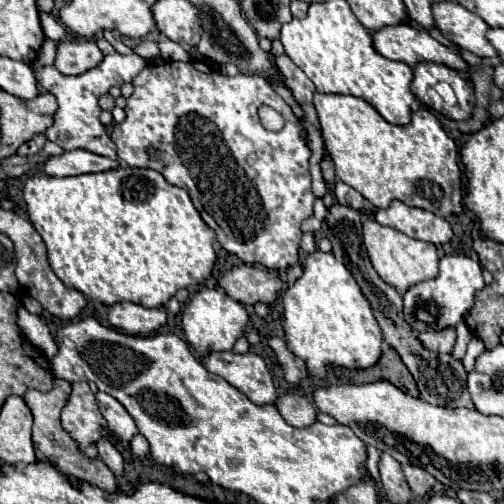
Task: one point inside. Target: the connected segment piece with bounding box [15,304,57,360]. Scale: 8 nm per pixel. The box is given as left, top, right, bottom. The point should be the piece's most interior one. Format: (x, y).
(31, 326)

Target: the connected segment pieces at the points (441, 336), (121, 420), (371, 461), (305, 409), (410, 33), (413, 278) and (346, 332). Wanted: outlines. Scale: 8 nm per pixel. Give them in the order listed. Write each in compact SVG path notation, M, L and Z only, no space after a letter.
M443 328L439 332L421 332L419 340L435 352L451 352L455 346L455 328Z
M97 392L97 406L99 406L103 418L107 420L109 432L115 438L119 438L121 442L129 444L139 434L139 430L135 426L135 420L131 418L131 414L113 396L109 396L105 392Z
M367 446L367 468L369 468L369 472L371 472L371 476L377 480L377 484L379 484L379 472L377 472L377 462L379 462L379 450L377 448L371 448L371 446Z
M287 392L287 394L279 396L277 410L281 412L281 416L291 426L297 426L297 428L303 428L303 426L313 424L315 414L317 414L315 408L313 408L313 404L305 396L301 396L297 392Z
M409 24L383 26L375 30L373 48L385 58L399 60L409 66L417 62L435 62L435 64L445 64L455 70L467 68L459 52L445 48L441 42L433 40L427 32L417 30Z
M369 218L363 222L363 244L367 248L369 260L371 260L373 268L377 270L377 274L389 286L397 288L401 294L407 292L411 286L437 276L439 256L437 256L437 248L431 242L409 238L407 234L403 234L395 228L389 228L389 226L381 226L379 222Z
M313 252L303 262L301 278L287 288L283 296L283 332L287 348L305 362L309 376L325 378L327 366L341 366L341 368L371 368L381 356L381 328L371 312L369 302L361 294L353 274L335 260L333 254Z

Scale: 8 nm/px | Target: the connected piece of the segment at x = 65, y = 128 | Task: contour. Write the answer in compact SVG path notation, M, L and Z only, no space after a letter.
M111 54L111 56L105 56L99 66L95 66L95 68L91 68L85 74L79 74L79 76L65 76L55 66L45 66L41 70L35 70L37 82L47 92L53 92L57 96L57 104L59 104L59 110L57 110L55 120L53 120L53 126L47 128L45 136L49 140L57 142L59 146L63 146L65 150L83 148L83 150L107 156L111 160L117 160L115 144L113 144L113 140L109 138L105 126L99 120L101 108L99 108L97 100L111 86L123 86L125 78L135 78L137 72L141 72L145 66L147 66L147 60L137 56L137 54L131 54L131 56Z

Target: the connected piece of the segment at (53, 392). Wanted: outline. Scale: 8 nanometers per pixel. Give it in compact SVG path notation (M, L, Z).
M55 378L53 380L53 388L49 392L39 392L39 390L29 390L23 400L27 402L27 406L33 412L35 424L33 424L33 444L35 448L49 460L53 462L63 474L75 476L79 480L87 480L95 486L99 486L101 490L113 492L117 488L117 478L115 474L107 468L107 464L97 456L97 458L87 458L85 452L79 448L79 444L75 444L75 440L71 440L71 436L67 436L67 432L63 432L63 426L59 424L59 416L63 410L63 404L67 404L67 396L71 396L71 382Z

